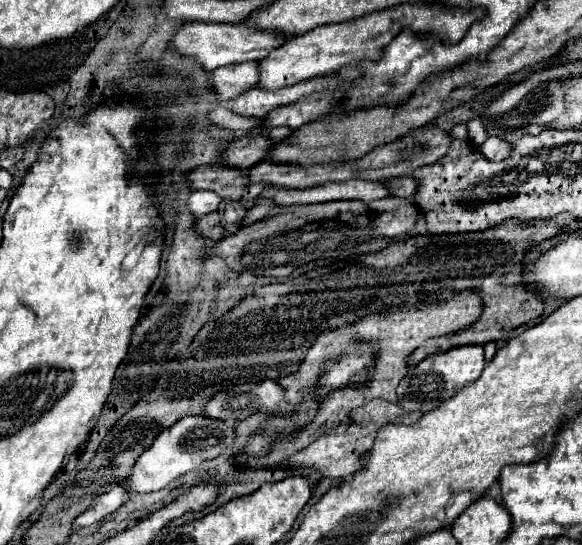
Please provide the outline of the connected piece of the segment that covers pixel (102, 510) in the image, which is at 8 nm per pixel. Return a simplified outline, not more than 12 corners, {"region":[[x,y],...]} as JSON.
{"region":[[116,485],[98,495],[74,527],[102,521],[126,503],[128,487]]}

